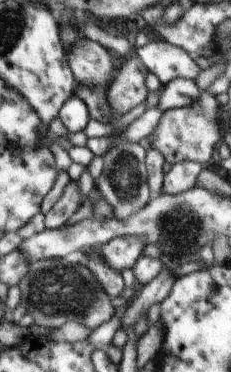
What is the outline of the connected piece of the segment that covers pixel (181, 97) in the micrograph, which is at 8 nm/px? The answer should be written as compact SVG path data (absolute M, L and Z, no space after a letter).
M177 78L165 84L161 95L159 95L159 109L161 111L173 109L174 107L185 107L199 99L202 91L195 80Z

